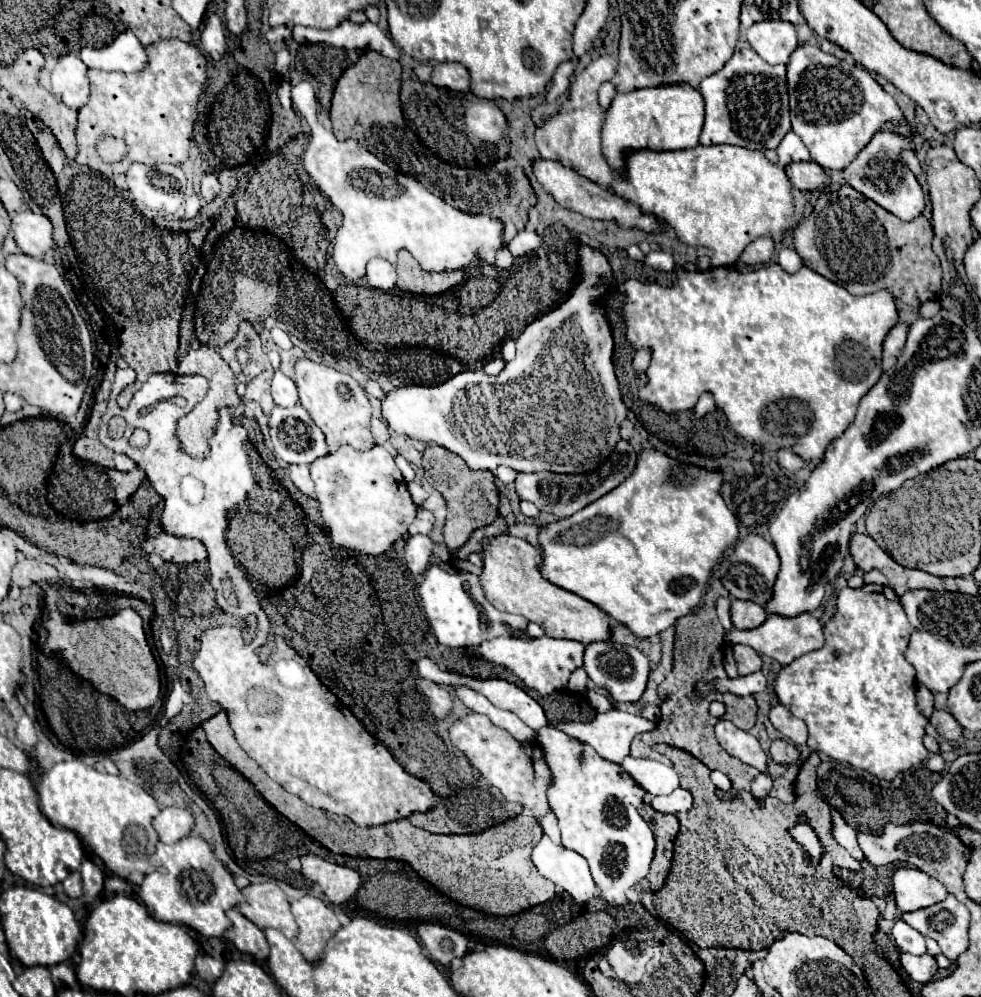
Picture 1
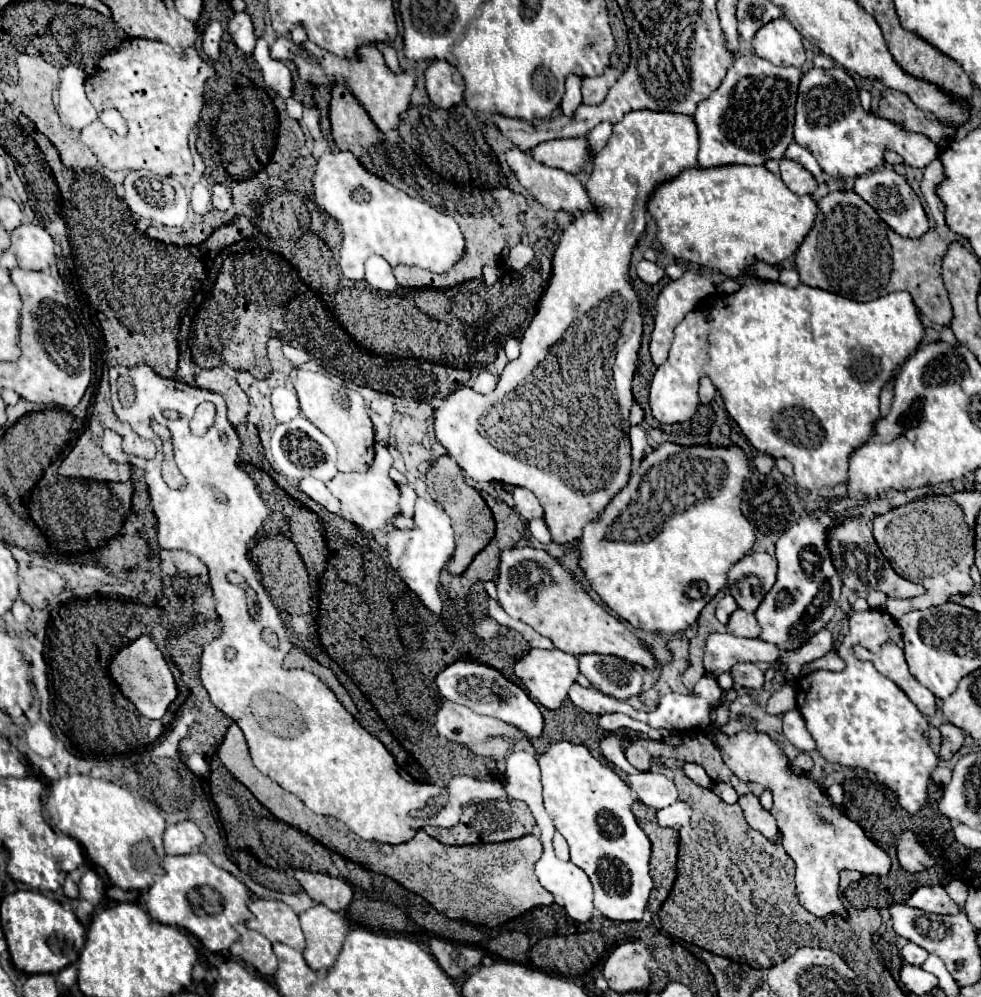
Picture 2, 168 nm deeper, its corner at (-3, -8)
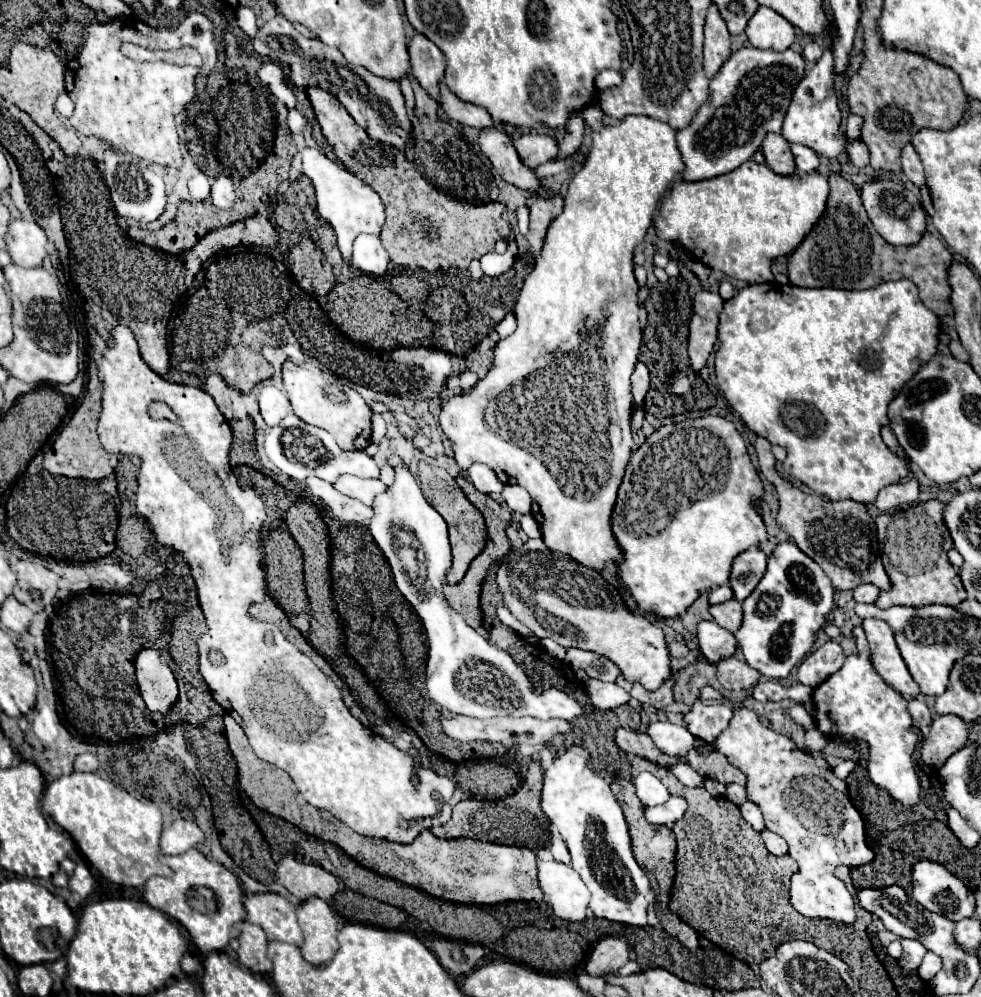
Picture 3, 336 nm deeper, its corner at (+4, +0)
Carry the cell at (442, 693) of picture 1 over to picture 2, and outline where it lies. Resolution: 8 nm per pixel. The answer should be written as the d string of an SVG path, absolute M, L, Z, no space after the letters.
M443 702L443 706L437 712L435 728L441 736L455 744L481 744L489 738L505 738L505 740L517 740L523 738L519 728L509 726L507 722L501 722L491 716L479 716L471 708L455 704L455 702Z

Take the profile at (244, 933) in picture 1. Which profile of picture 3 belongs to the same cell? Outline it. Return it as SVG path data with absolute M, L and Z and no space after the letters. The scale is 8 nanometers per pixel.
M238 922L236 924L240 930L240 950L238 950L238 960L242 966L246 966L252 972L266 974L272 970L272 960L266 954L266 934L260 926L254 926L250 922Z

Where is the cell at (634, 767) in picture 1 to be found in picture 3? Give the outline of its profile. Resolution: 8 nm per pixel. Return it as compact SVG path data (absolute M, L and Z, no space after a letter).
M640 772L640 774L636 774L636 778L632 782L634 782L636 794L644 806L664 804L670 798L670 794L664 788L664 784L660 782L660 778L656 778L652 772Z

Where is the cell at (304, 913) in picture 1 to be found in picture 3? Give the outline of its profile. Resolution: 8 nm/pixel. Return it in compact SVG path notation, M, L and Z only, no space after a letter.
M308 898L300 902L298 924L304 932L304 960L314 966L332 960L338 948L338 914L330 908L330 904L320 898Z

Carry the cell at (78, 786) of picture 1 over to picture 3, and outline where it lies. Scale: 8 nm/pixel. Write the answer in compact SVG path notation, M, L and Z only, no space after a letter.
M72 772L46 786L42 810L74 838L82 854L106 880L118 886L138 888L152 874L172 876L172 870L158 860L162 814L152 800L140 802L122 786L98 774Z

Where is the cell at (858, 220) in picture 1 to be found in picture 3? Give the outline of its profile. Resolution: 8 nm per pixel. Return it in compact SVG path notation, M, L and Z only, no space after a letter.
M838 174L828 176L830 194L826 210L804 238L804 242L788 258L788 278L794 286L804 288L842 288L866 290L888 280L912 280L920 292L920 300L936 316L952 316L950 288L946 282L946 266L954 258L942 240L924 232L920 242L912 246L894 246L886 242L872 226L858 188Z

